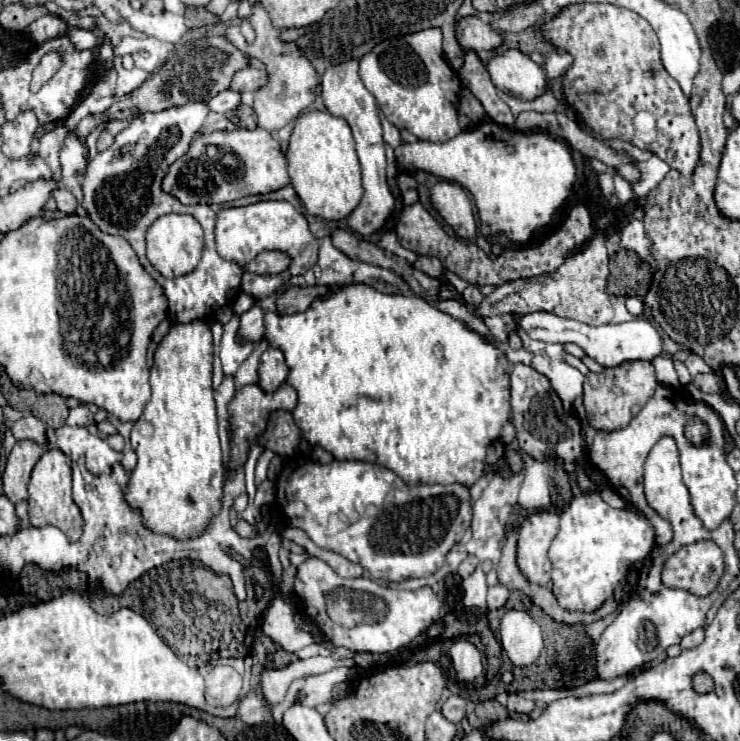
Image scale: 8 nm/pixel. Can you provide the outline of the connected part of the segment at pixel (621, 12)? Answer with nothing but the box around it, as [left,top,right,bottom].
[541,3,701,177]

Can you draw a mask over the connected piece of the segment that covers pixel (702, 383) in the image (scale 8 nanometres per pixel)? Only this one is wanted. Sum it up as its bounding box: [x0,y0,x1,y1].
[693,373,723,393]

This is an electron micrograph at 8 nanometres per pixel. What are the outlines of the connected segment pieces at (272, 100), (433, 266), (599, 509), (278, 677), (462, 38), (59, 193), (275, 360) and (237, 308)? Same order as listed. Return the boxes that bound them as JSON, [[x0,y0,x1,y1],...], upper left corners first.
[[247,3,319,131],[415,257,445,277],[551,493,655,611],[261,661,301,705],[455,17,501,51],[53,189,79,215],[259,347,287,393],[233,293,255,315]]

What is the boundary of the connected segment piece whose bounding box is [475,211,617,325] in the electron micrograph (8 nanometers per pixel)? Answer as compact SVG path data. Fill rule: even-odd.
M607 211L597 219L595 235L587 241L587 245L569 255L563 265L555 273L545 273L533 279L517 279L507 281L503 285L497 285L495 291L481 301L481 305L475 309L477 315L499 315L499 313L553 313L559 317L583 321L587 325L605 325L613 319L613 305L609 295L605 293L609 267L607 267L607 241L609 241L609 229L617 223L617 213Z

